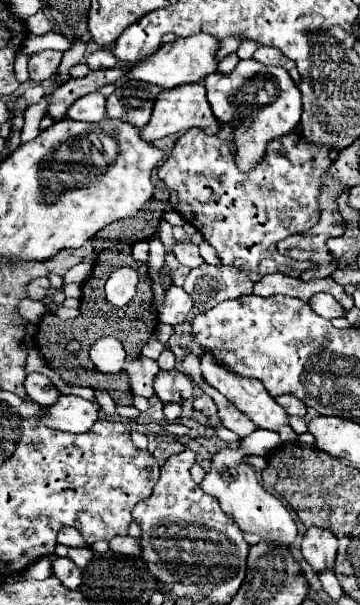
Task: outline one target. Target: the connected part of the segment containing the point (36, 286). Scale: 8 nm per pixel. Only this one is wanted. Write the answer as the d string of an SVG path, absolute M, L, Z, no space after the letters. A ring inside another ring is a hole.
M37 277L37 279L33 279L25 289L27 289L27 295L31 297L31 299L43 299L47 293L47 287L49 287L49 279L47 277Z

